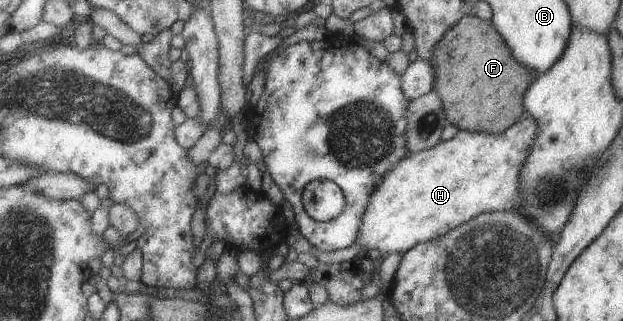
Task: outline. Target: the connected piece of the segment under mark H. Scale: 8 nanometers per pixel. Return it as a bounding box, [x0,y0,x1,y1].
[356,116,538,255]

